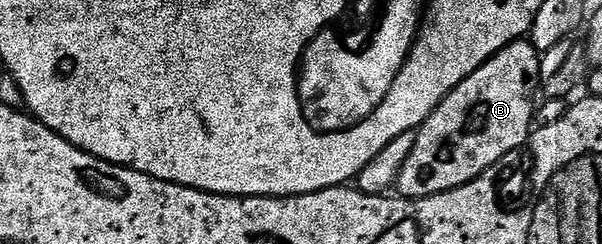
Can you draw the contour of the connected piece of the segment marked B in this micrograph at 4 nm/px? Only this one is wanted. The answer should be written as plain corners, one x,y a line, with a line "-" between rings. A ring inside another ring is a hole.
517,41
462,80
415,132
414,149
398,173
395,194
401,199
421,199
461,187
506,153
523,148
534,127
532,98
538,95
540,56
531,42

